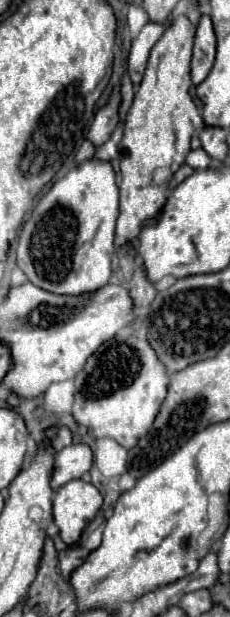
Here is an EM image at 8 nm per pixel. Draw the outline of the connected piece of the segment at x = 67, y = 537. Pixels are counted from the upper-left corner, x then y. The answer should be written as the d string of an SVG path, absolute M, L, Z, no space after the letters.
M71 480L65 486L61 486L57 490L55 498L53 498L53 518L55 518L55 524L59 526L61 540L65 544L73 546L79 540L79 536L81 536L83 528L87 526L87 522L91 522L97 516L101 504L103 504L103 496L101 496L101 492L91 482Z

